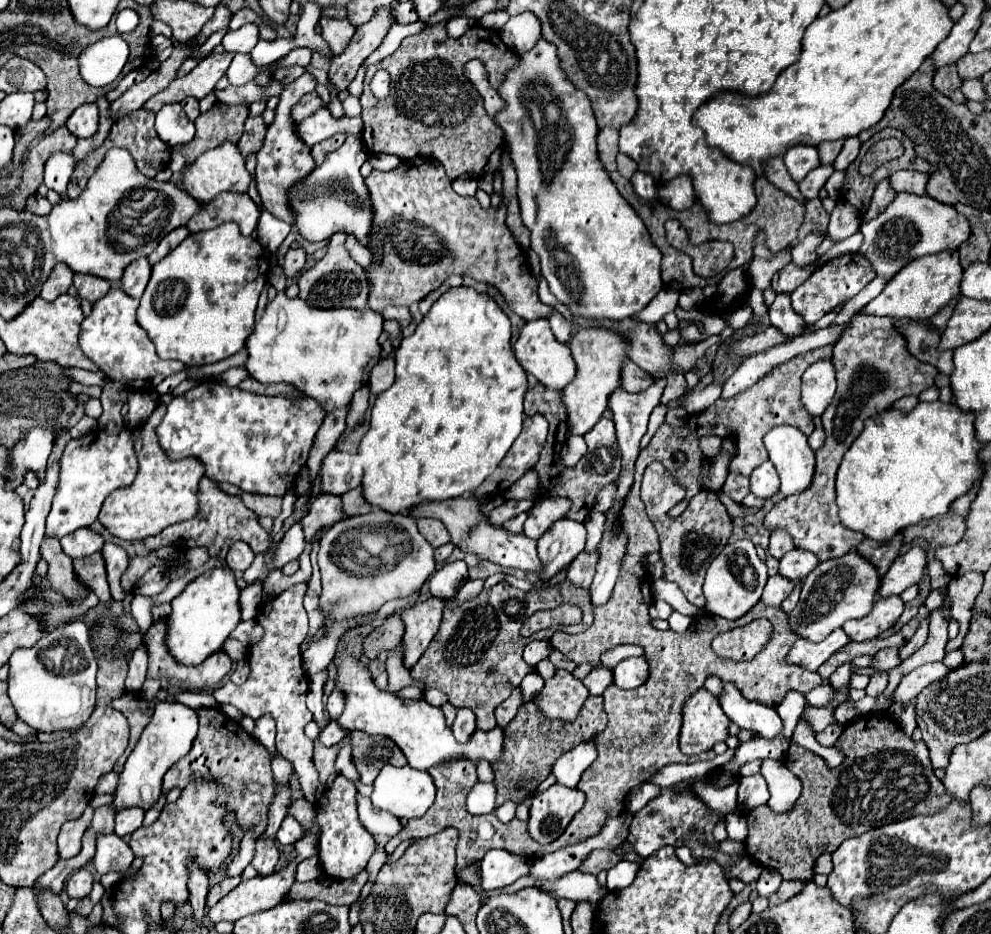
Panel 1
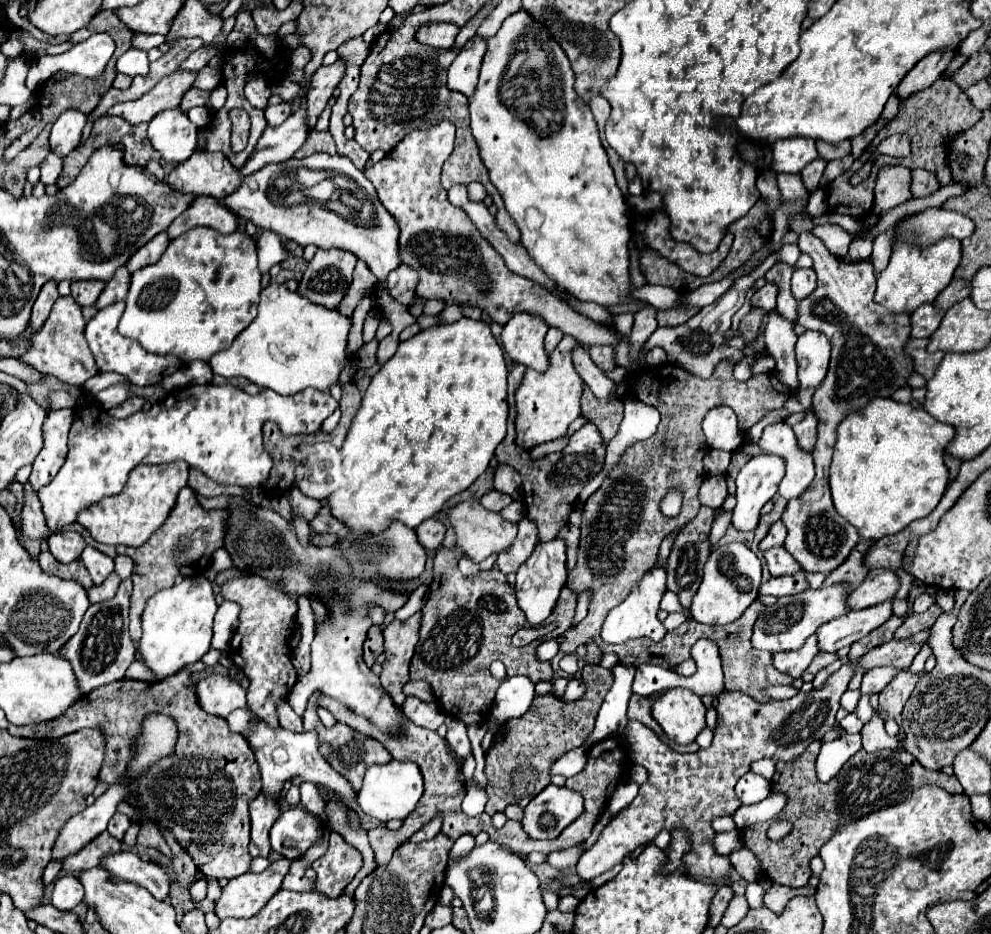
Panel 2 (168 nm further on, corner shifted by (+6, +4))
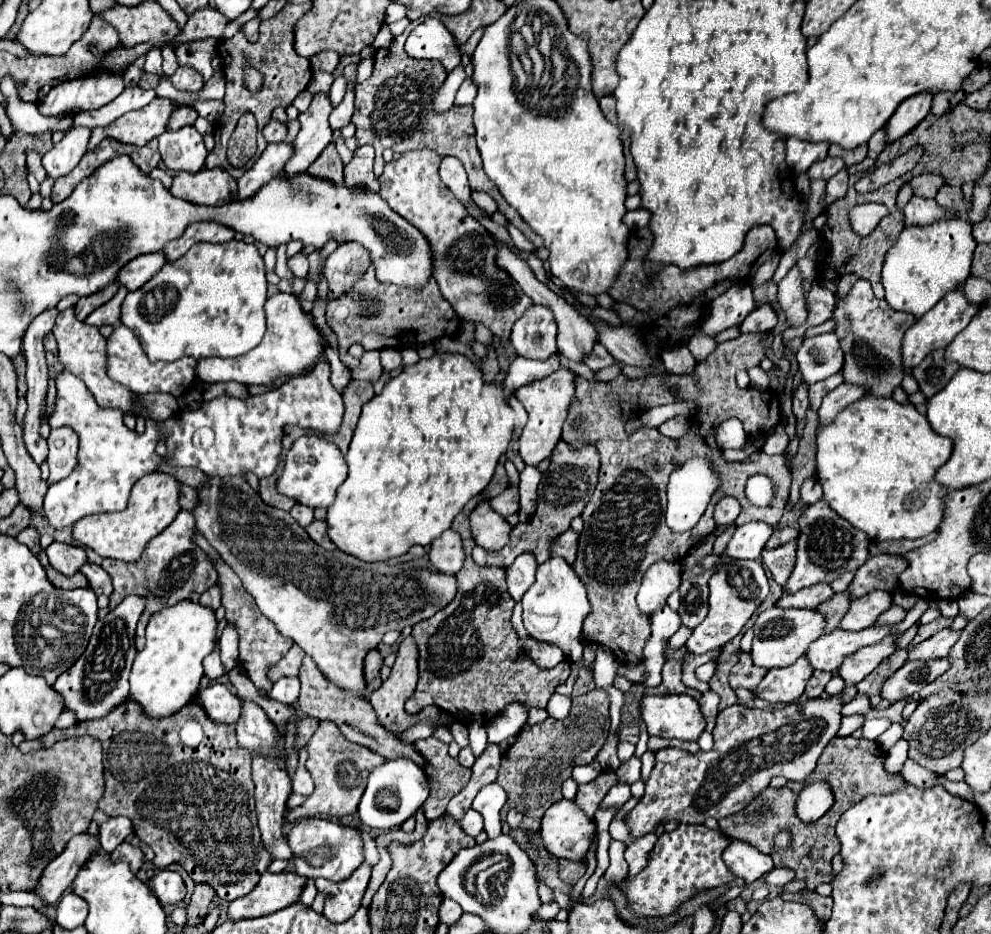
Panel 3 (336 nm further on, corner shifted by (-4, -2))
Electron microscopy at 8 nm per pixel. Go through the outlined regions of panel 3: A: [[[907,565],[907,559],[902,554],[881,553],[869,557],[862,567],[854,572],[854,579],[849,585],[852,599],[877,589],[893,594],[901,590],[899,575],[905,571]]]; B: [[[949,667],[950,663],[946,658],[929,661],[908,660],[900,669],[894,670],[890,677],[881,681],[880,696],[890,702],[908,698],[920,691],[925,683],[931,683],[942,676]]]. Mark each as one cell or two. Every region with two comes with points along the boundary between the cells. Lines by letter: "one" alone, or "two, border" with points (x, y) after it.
A: one
B: one

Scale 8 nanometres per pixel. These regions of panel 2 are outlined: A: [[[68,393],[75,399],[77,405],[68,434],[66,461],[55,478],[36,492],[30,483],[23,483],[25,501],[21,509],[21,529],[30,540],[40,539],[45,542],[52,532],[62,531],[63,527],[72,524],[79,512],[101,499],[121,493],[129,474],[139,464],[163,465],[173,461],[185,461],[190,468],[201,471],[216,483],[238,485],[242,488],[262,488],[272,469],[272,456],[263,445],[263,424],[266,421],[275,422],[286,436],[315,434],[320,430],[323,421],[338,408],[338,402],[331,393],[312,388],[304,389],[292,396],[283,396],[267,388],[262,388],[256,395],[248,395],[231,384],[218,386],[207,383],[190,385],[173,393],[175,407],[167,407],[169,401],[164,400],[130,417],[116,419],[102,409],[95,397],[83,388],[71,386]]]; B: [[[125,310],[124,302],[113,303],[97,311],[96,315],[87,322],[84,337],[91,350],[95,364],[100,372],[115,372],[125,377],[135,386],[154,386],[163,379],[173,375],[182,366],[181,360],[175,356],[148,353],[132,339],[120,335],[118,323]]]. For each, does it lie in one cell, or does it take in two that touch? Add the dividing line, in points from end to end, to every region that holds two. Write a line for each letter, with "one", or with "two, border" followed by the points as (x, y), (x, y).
A: two, border (36, 492), (46, 526), (51, 532)
B: one

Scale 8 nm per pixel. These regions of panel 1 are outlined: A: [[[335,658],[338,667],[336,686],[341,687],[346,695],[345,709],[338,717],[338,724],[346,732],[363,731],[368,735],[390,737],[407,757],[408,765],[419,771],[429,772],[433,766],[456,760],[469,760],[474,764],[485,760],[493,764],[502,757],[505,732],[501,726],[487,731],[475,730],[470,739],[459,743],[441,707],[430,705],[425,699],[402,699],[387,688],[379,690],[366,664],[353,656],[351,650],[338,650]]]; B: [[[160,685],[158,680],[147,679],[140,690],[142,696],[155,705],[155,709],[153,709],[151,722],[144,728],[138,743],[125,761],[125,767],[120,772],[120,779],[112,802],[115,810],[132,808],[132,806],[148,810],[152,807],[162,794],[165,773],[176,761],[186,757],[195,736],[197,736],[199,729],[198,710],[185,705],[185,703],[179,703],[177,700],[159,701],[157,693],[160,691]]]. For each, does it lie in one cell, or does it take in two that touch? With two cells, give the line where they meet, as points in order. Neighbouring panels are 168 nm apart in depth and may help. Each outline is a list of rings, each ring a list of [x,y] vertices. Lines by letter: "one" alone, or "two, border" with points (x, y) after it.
A: one
B: one

